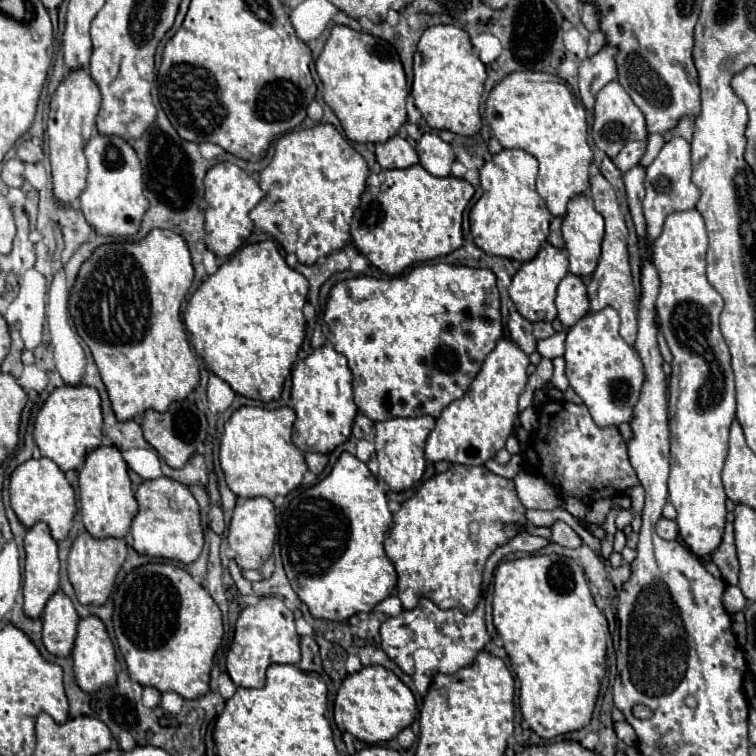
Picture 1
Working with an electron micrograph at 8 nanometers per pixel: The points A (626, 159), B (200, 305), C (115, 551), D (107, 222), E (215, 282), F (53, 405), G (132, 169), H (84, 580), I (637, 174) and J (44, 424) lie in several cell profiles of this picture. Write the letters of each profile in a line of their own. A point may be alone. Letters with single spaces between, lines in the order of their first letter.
A
B E
C H
D G
F J
I

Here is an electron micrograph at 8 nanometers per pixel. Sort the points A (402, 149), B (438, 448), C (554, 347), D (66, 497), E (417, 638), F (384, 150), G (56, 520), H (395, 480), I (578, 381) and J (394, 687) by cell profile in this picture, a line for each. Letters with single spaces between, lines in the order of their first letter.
A F
B
C
D G
E
H
I
J

